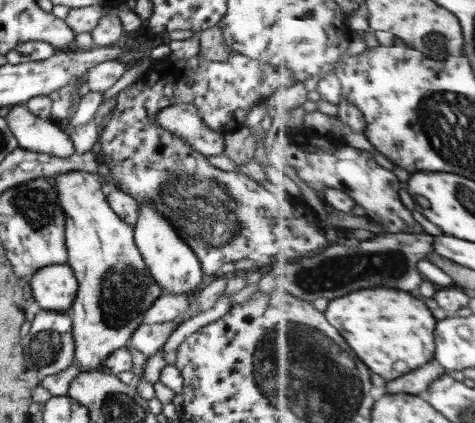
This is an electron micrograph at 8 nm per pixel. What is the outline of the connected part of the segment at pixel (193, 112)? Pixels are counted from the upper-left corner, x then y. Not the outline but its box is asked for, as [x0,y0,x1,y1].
[154,103,223,156]

